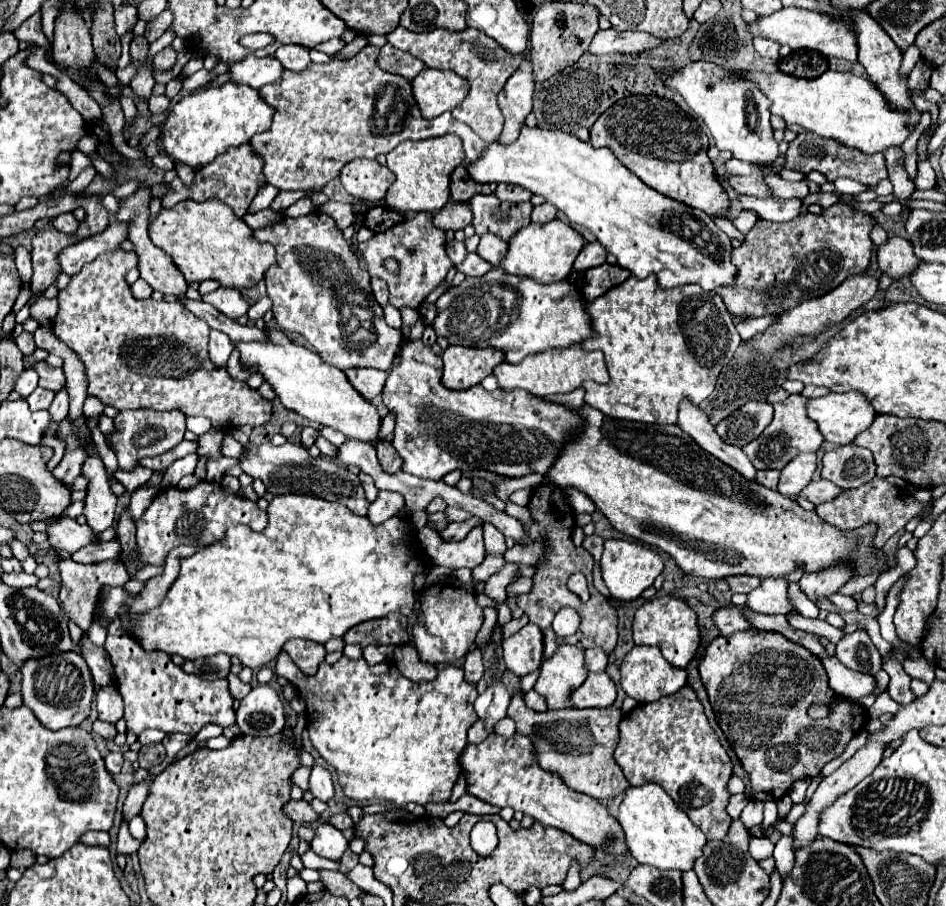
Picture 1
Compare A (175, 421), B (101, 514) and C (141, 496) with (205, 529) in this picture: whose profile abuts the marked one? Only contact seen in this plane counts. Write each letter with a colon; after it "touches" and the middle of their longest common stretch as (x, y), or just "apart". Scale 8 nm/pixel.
A: apart
B: apart
C: touches (148, 506)

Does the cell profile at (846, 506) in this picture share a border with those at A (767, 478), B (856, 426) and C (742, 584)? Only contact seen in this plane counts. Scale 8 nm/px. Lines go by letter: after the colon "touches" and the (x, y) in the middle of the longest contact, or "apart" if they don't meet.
A: apart
B: apart
C: apart

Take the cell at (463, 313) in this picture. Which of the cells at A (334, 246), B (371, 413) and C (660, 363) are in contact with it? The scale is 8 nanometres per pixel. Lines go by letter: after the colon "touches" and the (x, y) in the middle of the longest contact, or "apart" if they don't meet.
A: apart
B: apart
C: touches (590, 323)

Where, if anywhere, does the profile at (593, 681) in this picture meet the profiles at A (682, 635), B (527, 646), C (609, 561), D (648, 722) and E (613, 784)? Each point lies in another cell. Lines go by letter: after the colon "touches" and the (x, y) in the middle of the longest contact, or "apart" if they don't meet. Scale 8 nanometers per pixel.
A: apart
B: apart
C: apart
D: apart
E: touches (591, 708)

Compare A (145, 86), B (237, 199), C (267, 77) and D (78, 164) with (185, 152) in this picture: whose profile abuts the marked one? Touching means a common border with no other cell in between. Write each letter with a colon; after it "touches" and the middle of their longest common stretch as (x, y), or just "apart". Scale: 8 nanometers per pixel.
A: apart
B: touches (221, 154)
C: touches (245, 84)
D: apart

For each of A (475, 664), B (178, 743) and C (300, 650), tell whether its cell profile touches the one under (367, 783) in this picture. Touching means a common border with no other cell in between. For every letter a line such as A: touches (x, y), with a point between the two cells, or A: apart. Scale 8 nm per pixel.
A: touches (465, 679)
B: apart
C: touches (297, 665)

